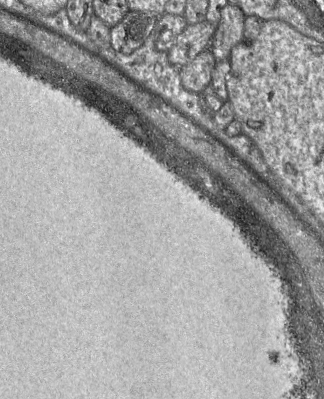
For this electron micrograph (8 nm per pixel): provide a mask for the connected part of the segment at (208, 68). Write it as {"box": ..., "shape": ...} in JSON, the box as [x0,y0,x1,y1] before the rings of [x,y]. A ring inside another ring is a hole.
{"box":[179,49,216,94],"shape":[[[210,49],[203,50],[191,62],[179,67],[182,86],[190,92],[199,94],[210,84],[215,64],[216,60]]]}

